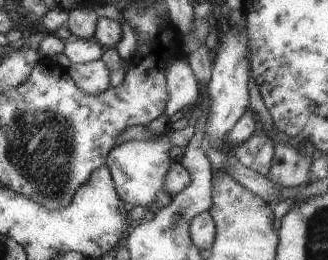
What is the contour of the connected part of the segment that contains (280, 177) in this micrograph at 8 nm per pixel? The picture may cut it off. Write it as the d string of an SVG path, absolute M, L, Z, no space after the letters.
M275 144L266 177L282 188L306 186L310 161L288 144Z

